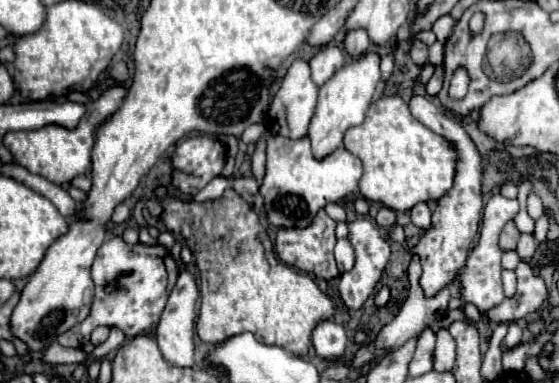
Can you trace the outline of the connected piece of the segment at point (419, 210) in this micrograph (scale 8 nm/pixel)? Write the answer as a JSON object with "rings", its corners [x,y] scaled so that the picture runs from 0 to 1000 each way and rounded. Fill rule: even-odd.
{"rings":[[[750,530],[735,546],[735,577],[751,598],[769,593],[769,540],[762,530]]]}

